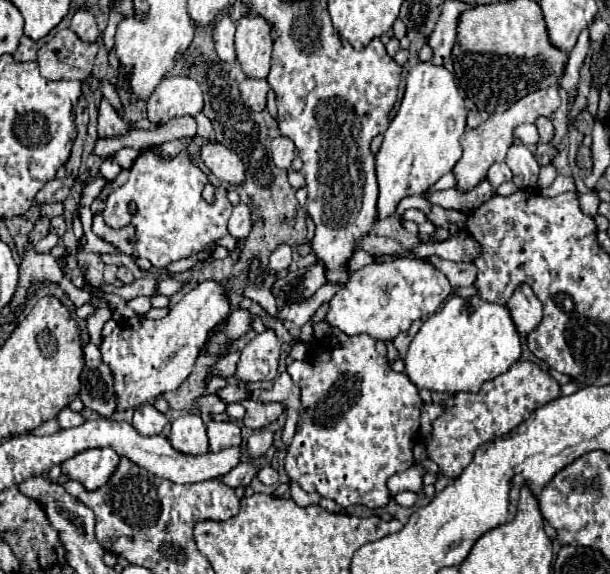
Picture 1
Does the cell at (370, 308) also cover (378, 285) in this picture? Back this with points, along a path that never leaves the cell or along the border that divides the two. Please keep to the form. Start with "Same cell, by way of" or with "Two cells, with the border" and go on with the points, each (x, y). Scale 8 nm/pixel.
Same cell, by way of (375, 297)

